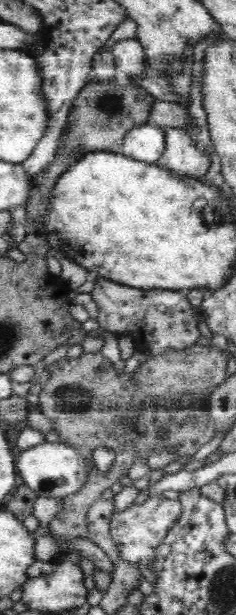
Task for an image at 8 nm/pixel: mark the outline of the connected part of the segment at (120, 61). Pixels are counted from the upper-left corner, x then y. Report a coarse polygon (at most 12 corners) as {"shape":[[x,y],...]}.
{"shape":[[135,38],[115,43],[116,67],[137,81],[147,66],[143,46]]}

